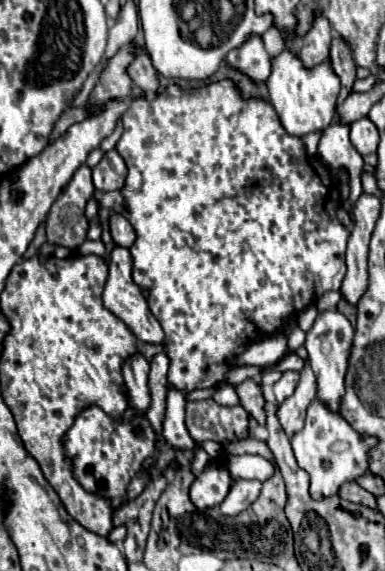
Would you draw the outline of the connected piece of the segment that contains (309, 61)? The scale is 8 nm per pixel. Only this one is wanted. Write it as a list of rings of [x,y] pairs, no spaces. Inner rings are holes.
[[[324,16],[312,24],[310,32],[302,38],[300,42],[300,60],[304,68],[312,70],[318,64],[328,64],[330,62],[330,44],[332,44],[332,26]]]

